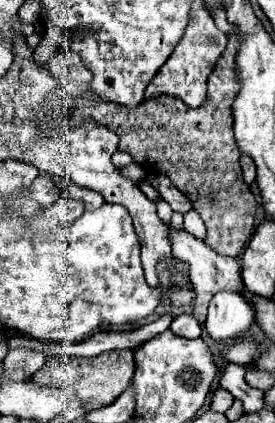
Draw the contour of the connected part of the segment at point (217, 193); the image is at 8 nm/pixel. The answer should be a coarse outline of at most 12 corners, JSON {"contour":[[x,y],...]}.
{"contour":[[229,36],[207,100],[177,96],[91,116],[119,150],[165,172],[193,200],[207,246],[235,258],[251,238],[255,196],[233,138]]}

